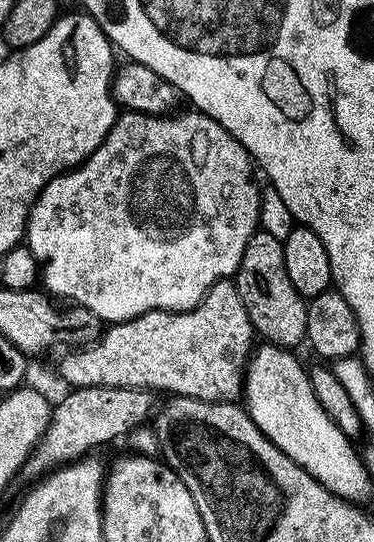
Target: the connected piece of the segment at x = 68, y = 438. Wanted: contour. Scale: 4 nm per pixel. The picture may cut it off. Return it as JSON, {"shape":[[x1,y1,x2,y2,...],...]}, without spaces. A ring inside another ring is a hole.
{"shape":[[80,386,66,392,68,394,59,403,54,403,45,432,18,470,18,477,23,477,27,484,34,484,52,470,90,455,106,442,115,442,118,438,125,437,130,430,135,430,146,422,148,425,157,410,156,395,150,390,120,386]]}

